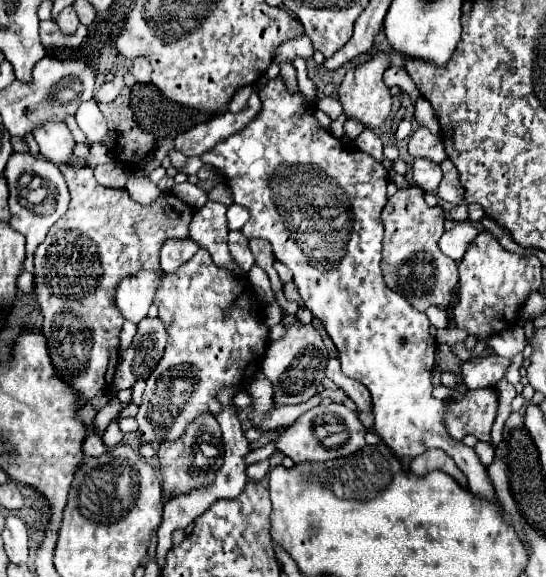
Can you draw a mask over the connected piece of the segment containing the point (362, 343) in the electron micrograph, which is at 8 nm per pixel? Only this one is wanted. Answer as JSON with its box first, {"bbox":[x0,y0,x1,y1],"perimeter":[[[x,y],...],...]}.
{"bbox":[201,76,497,502],"perimeter":[[[281,76],[267,80],[265,88],[259,92],[259,98],[263,106],[257,118],[253,118],[245,130],[225,138],[225,142],[213,146],[213,150],[201,156],[203,164],[223,172],[225,184],[231,188],[233,202],[249,210],[251,218],[241,228],[243,236],[247,240],[267,240],[273,246],[275,258],[293,270],[293,282],[299,288],[305,308],[309,308],[313,316],[321,320],[339,350],[343,374],[363,382],[371,392],[375,416],[373,428],[385,440],[385,444],[399,458],[413,458],[425,450],[441,448],[467,476],[469,490],[473,494],[487,500],[493,498],[497,502],[495,488],[475,450],[447,434],[443,422],[447,408],[445,400],[431,398],[435,338],[429,334],[427,316],[417,312],[401,294],[391,292],[381,276],[381,210],[387,202],[387,170],[373,156],[363,154],[361,150],[347,150],[339,138],[329,134],[329,130],[317,122],[315,104],[311,104],[301,92],[289,92]]]}

